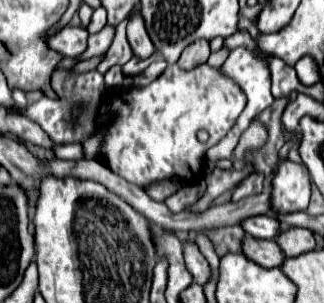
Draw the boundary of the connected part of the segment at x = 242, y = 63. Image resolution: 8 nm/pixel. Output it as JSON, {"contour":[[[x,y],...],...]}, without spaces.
{"contour":[[[247,46],[233,48],[233,50],[229,52],[227,60],[225,60],[223,66],[221,66],[221,74],[225,74],[227,78],[231,78],[231,80],[243,90],[243,94],[245,94],[245,98],[247,98],[247,106],[245,106],[245,110],[241,112],[241,116],[237,118],[235,126],[229,130],[229,134],[227,134],[221,142],[217,142],[213,148],[209,148],[209,152],[207,152],[207,158],[209,158],[209,160],[233,158],[233,148],[237,146],[237,140],[241,138],[241,134],[249,128],[251,120],[253,120],[259,112],[263,112],[263,110],[269,107],[274,101],[274,97],[271,93],[271,72],[269,72],[269,64],[267,64],[265,58],[257,56],[255,50],[249,50]]]}

